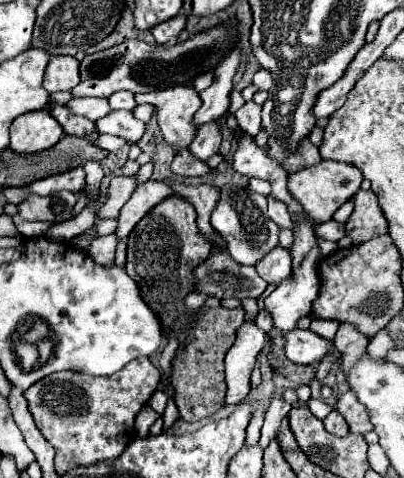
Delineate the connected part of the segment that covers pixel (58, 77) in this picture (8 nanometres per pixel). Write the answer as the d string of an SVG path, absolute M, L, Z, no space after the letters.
M51 56L45 68L43 88L47 92L71 90L79 84L79 62L73 56Z

